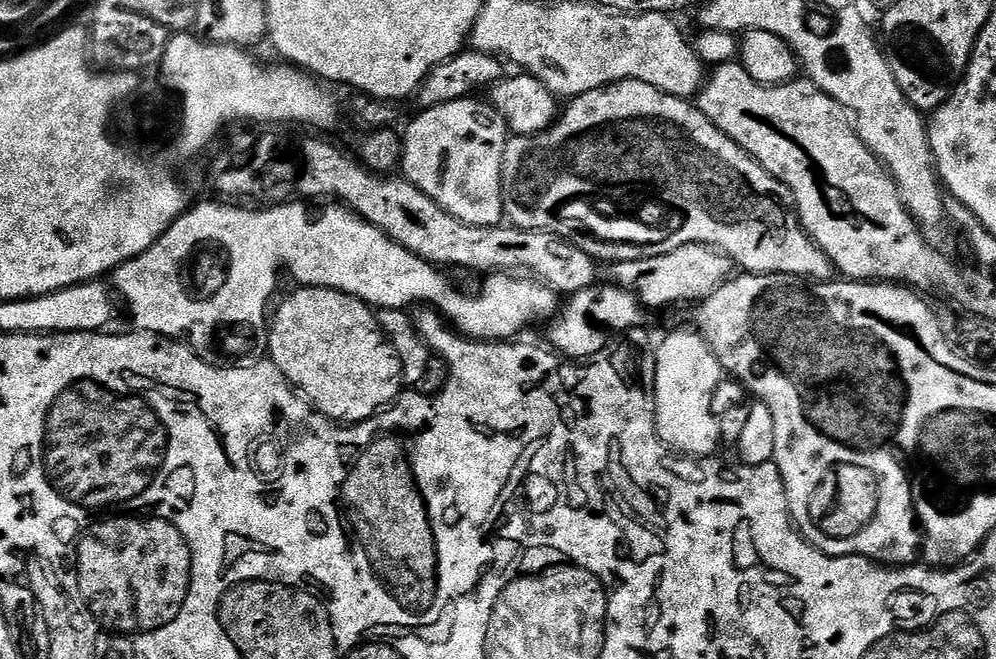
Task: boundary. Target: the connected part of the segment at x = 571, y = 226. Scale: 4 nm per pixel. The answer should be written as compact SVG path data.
M623 80L617 84L607 84L605 88L595 88L584 92L580 96L573 96L567 101L568 109L557 115L556 123L548 127L548 131L539 132L533 136L512 136L504 151L502 162L502 174L500 175L500 193L504 196L504 214L510 217L512 210L516 208L516 217L511 223L517 228L526 230L538 230L539 232L553 232L555 236L566 238L574 246L586 250L586 254L595 256L597 261L621 264L622 262L634 262L642 259L645 249L640 248L612 248L612 240L616 244L636 244L643 234L644 228L652 232L655 228L664 228L668 224L668 208L672 211L672 228L676 231L675 246L687 244L709 244L711 248L719 248L725 252L737 269L748 274L790 274L802 276L806 280L831 280L834 269L830 258L822 249L809 238L804 227L800 224L800 217L796 215L796 203L792 192L778 178L771 176L766 169L742 146L738 146L706 114L700 111L695 103L689 102L683 96L671 96L646 82L637 80Z

